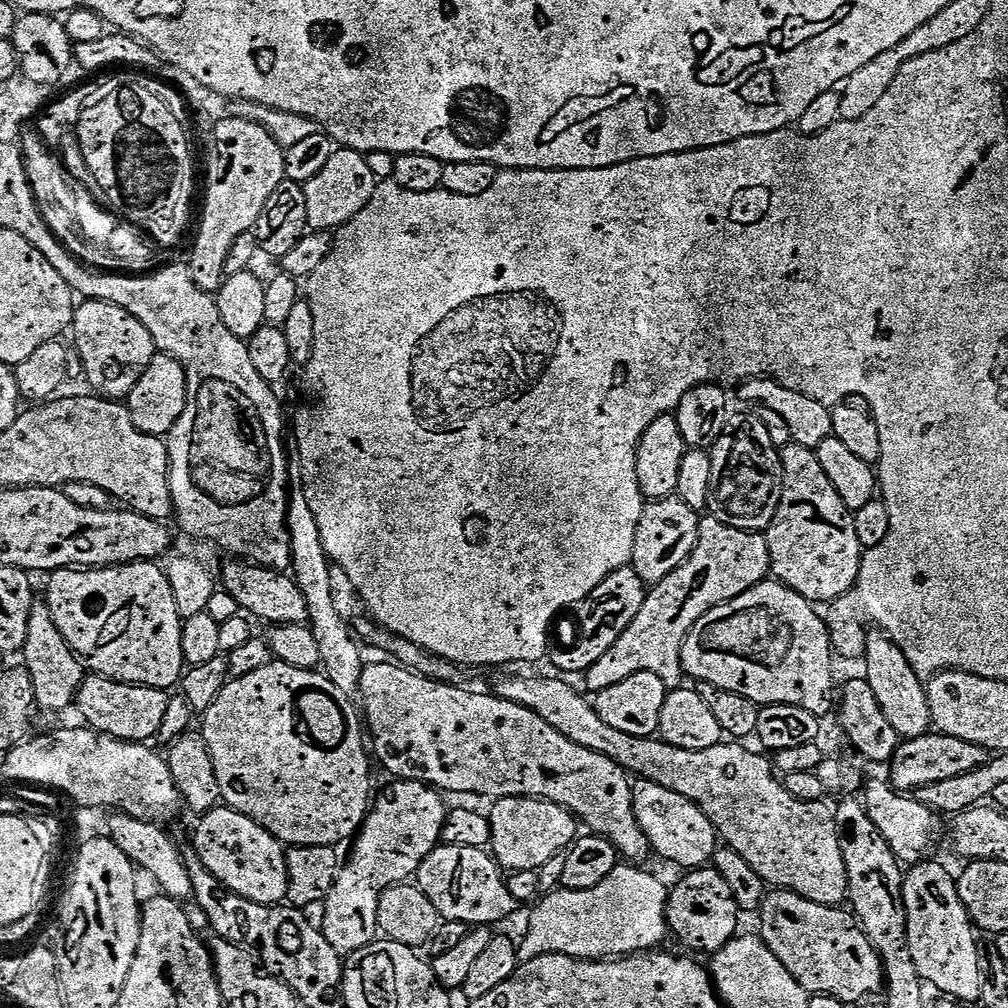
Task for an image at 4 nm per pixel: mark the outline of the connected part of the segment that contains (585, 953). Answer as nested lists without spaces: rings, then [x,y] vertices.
[[[618,866],[606,878],[602,878],[602,882],[598,882],[598,886],[594,886],[590,890],[570,890],[569,888],[560,888],[559,890],[549,891],[544,894],[540,900],[540,905],[532,912],[532,917],[528,920],[528,929],[524,932],[524,937],[519,937],[516,945],[517,961],[533,960],[535,956],[549,956],[551,952],[554,954],[562,954],[563,956],[573,956],[579,960],[606,960],[609,958],[619,958],[621,956],[632,956],[636,952],[646,952],[656,950],[661,947],[660,944],[664,940],[664,936],[669,935],[668,920],[666,911],[668,909],[668,894],[669,889],[664,888],[664,884],[656,876],[651,876],[648,872],[643,872],[640,866]]]

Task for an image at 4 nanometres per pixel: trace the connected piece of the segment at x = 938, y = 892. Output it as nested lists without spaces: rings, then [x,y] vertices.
[[[925,862],[909,867],[904,878],[904,909],[908,919],[910,958],[914,958],[914,966],[925,985],[933,984],[938,991],[944,992],[940,994],[960,1001],[961,1005],[968,1006],[975,1000],[977,1003],[982,996],[978,978],[978,962],[982,958],[982,952],[976,945],[977,933],[974,931],[971,918],[968,917],[968,911],[960,901],[954,876],[951,876],[942,865],[932,863]]]

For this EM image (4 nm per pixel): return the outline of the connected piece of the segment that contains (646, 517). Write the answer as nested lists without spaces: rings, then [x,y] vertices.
[[[673,494],[665,500],[654,500],[645,503],[642,514],[638,518],[638,530],[634,534],[634,550],[631,567],[642,578],[646,586],[662,582],[678,566],[688,561],[689,554],[698,542],[698,526],[701,517]]]

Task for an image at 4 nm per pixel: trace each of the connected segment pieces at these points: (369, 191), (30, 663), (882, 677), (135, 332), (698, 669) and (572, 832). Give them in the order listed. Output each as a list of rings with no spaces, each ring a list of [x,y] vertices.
[[[345,147],[336,151],[340,152],[334,153],[316,173],[313,171],[302,184],[306,194],[308,226],[316,234],[324,234],[320,232],[328,232],[331,228],[339,230],[345,224],[349,224],[363,210],[366,202],[370,202],[378,183],[378,176],[372,173],[372,168],[368,165],[369,157],[365,153]]]
[[[33,603],[28,618],[26,642],[22,649],[24,664],[28,667],[27,679],[32,682],[32,693],[36,695],[35,707],[45,708],[48,712],[60,712],[63,708],[71,709],[74,695],[82,679],[82,661],[64,641],[47,603]]]
[[[879,630],[867,633],[862,663],[868,667],[866,679],[870,690],[874,690],[874,698],[878,698],[878,706],[882,706],[882,714],[894,726],[897,737],[912,740],[915,736],[926,736],[932,728],[932,715],[928,705],[928,689],[920,673],[915,672],[902,650]]]
[[[93,298],[89,304],[75,309],[70,325],[70,336],[76,339],[76,352],[80,355],[80,364],[88,375],[88,384],[93,393],[113,402],[123,401],[134,390],[138,378],[150,366],[158,349],[151,334],[126,310],[116,304],[105,304],[99,298]]]
[[[769,578],[764,583],[754,586],[750,590],[746,590],[746,594],[742,594],[733,600],[727,600],[724,604],[719,604],[717,608],[712,608],[702,618],[698,618],[698,622],[694,622],[694,626],[688,631],[688,636],[684,639],[684,645],[680,651],[680,662],[683,671],[688,671],[690,675],[700,684],[713,684],[727,692],[738,694],[742,698],[752,700],[758,706],[765,704],[789,704],[790,706],[802,706],[802,710],[810,710],[810,714],[824,718],[827,717],[828,711],[834,708],[834,688],[832,692],[832,660],[834,661],[834,649],[832,646],[832,635],[828,632],[828,625],[825,617],[820,616],[816,612],[817,609],[806,598],[802,598],[794,590],[790,590],[785,584],[777,582],[775,579]]]
[[[505,796],[497,799],[490,813],[490,852],[505,873],[535,873],[550,858],[561,855],[578,835],[578,821],[549,800],[538,800],[535,796]]]

